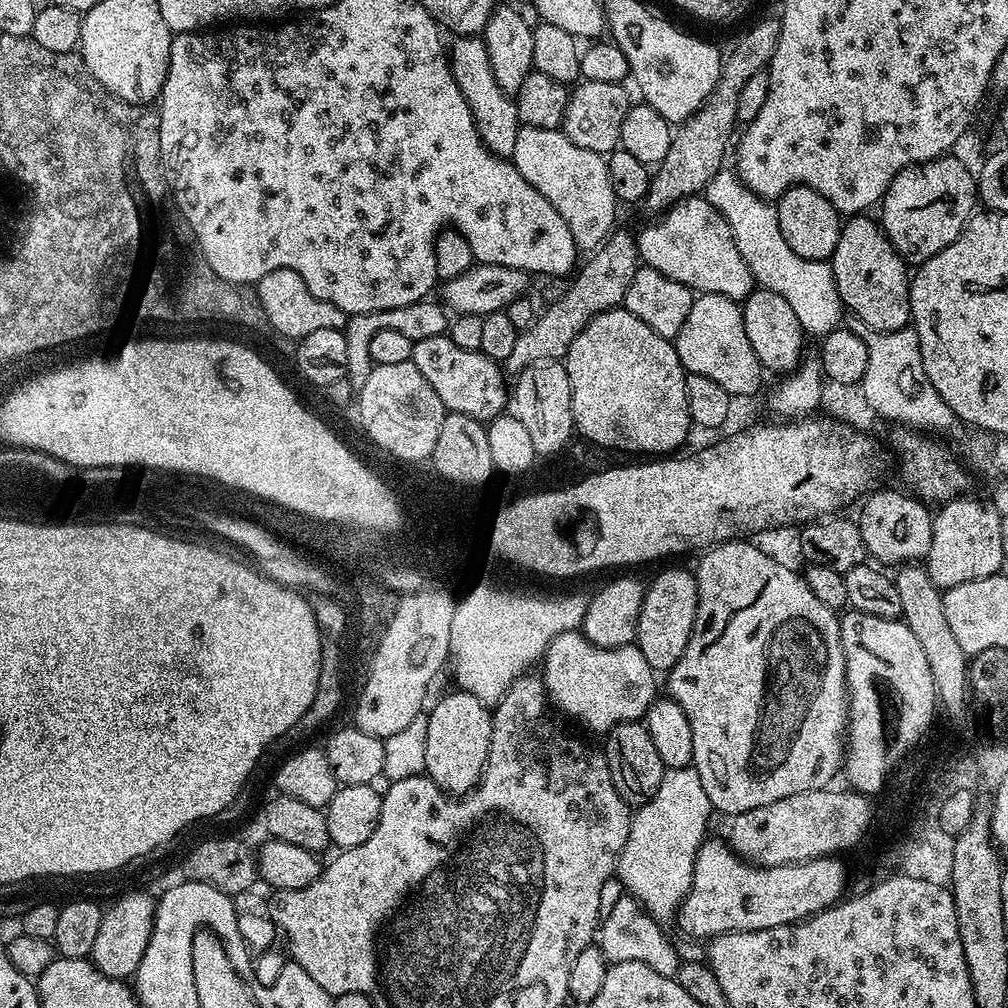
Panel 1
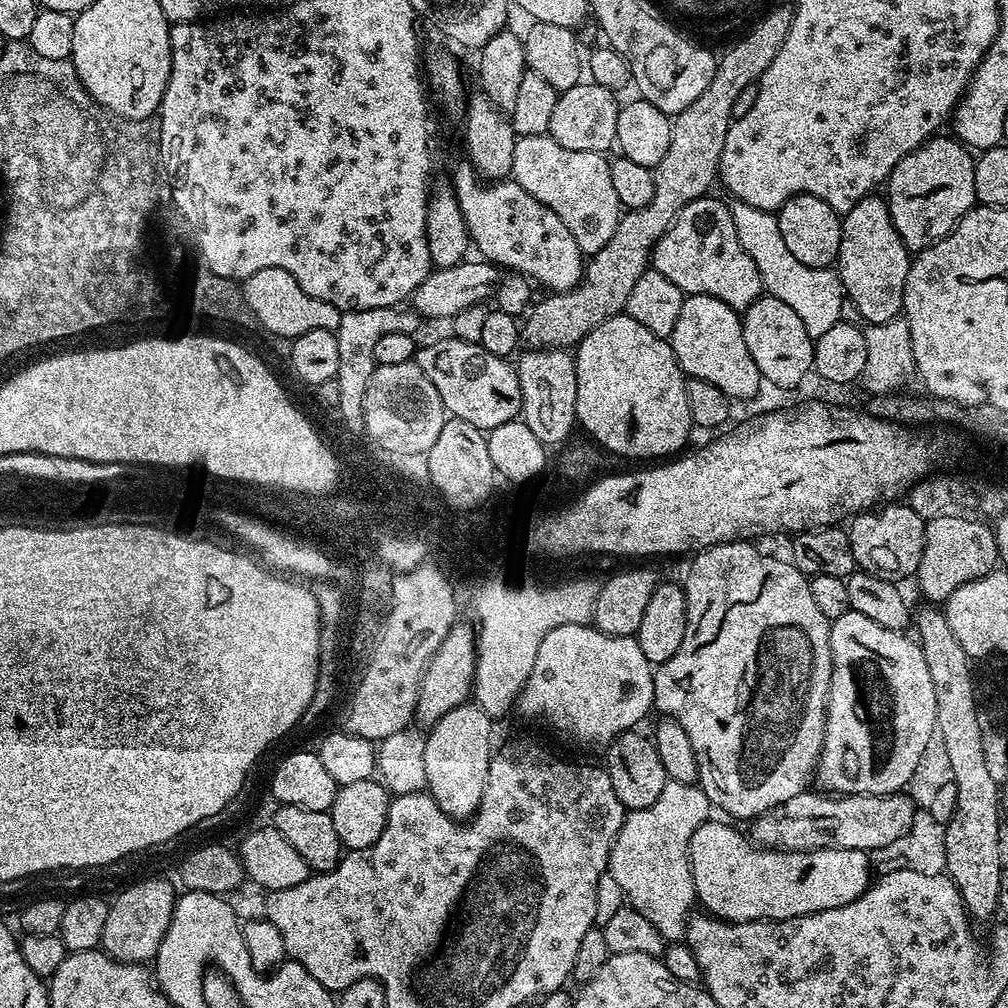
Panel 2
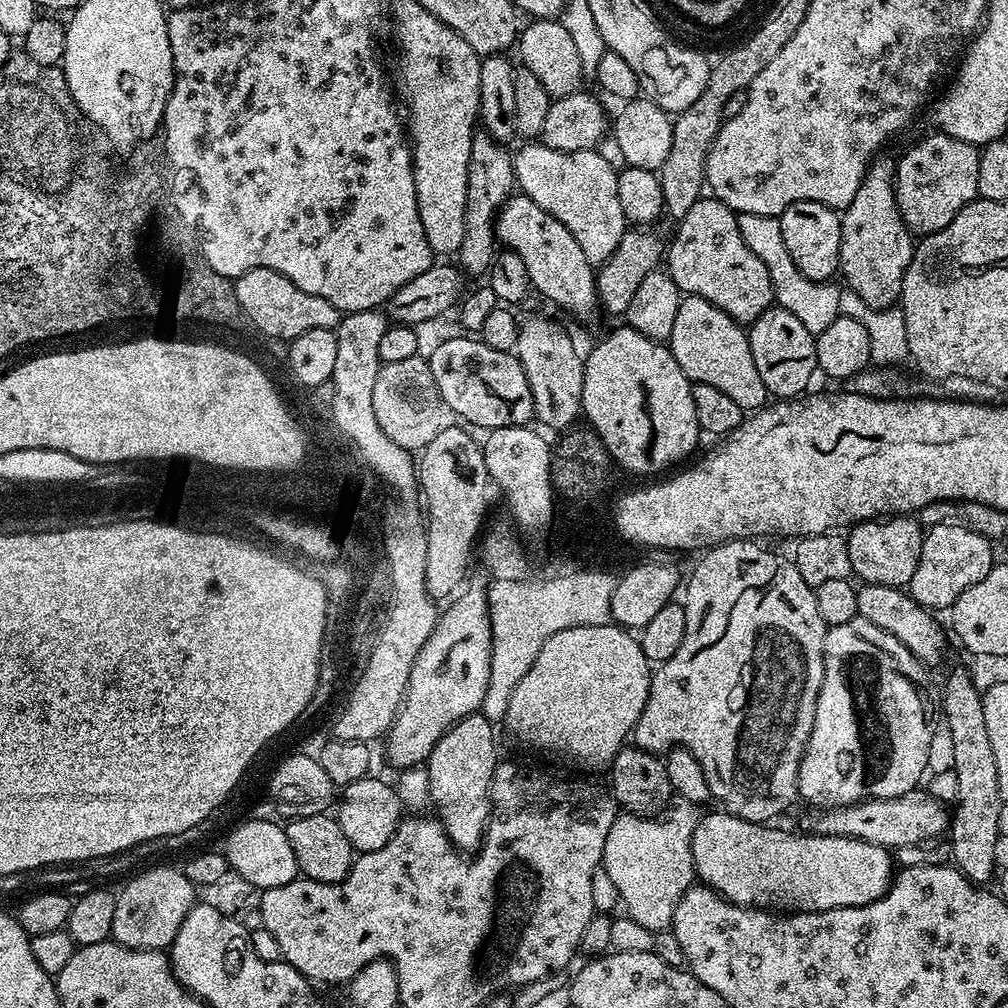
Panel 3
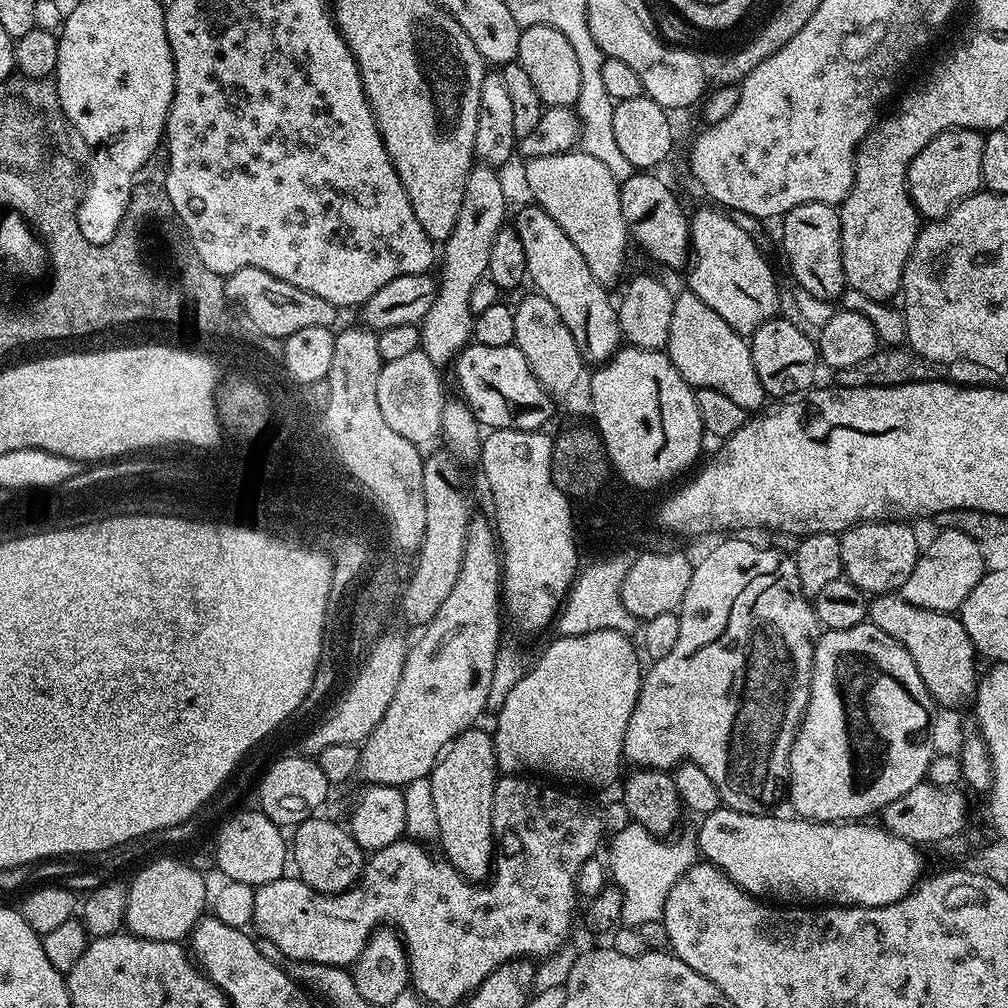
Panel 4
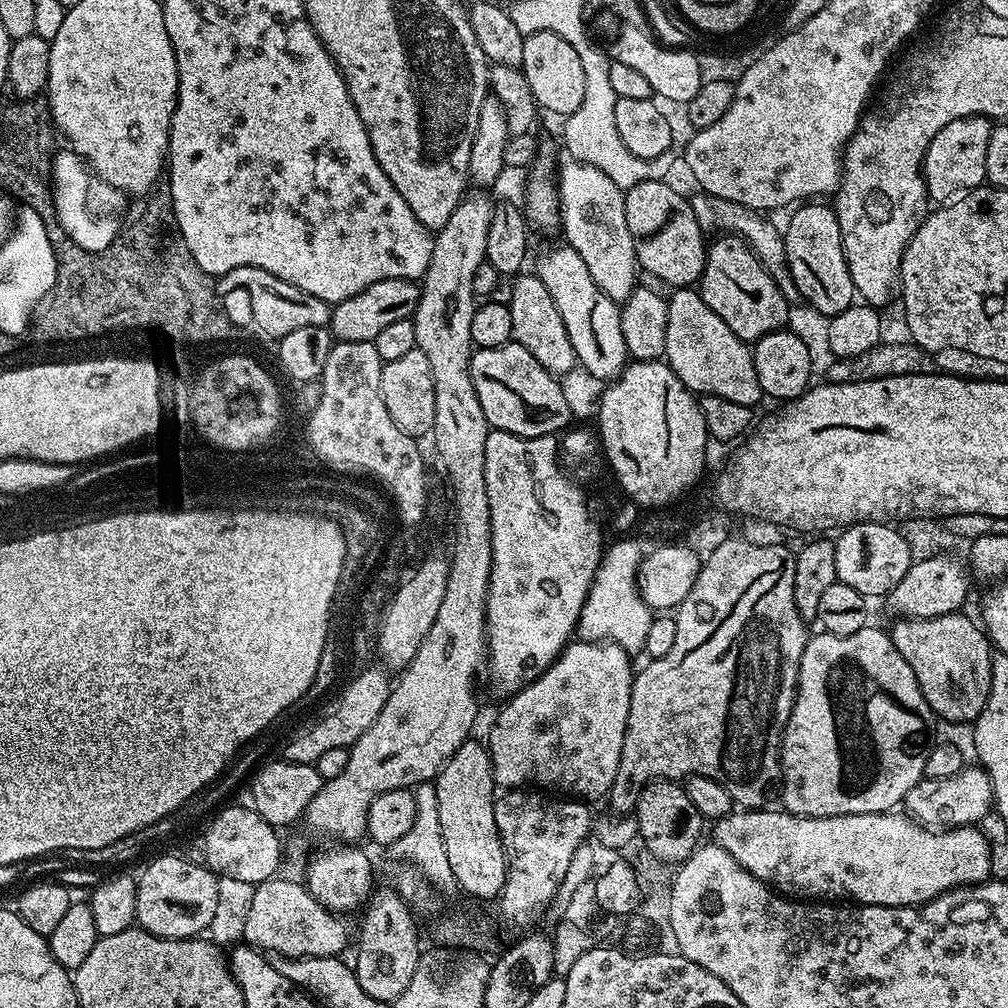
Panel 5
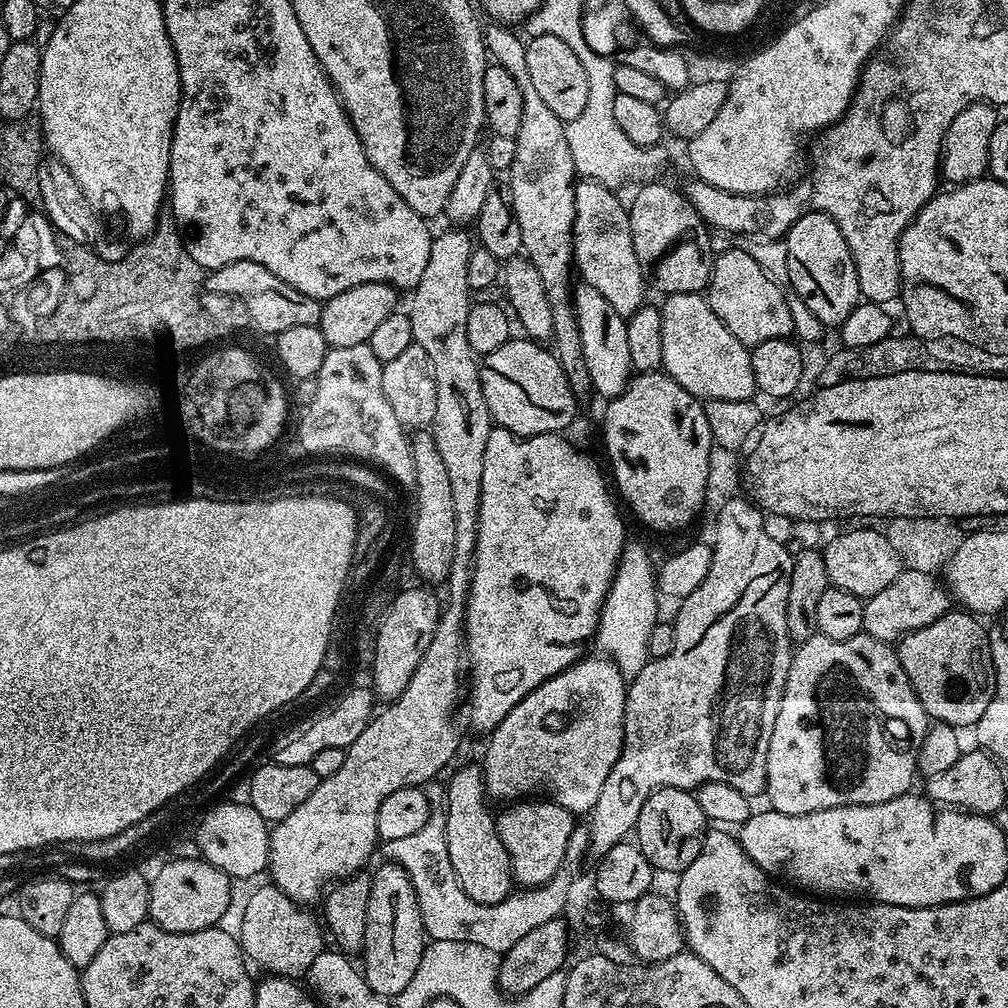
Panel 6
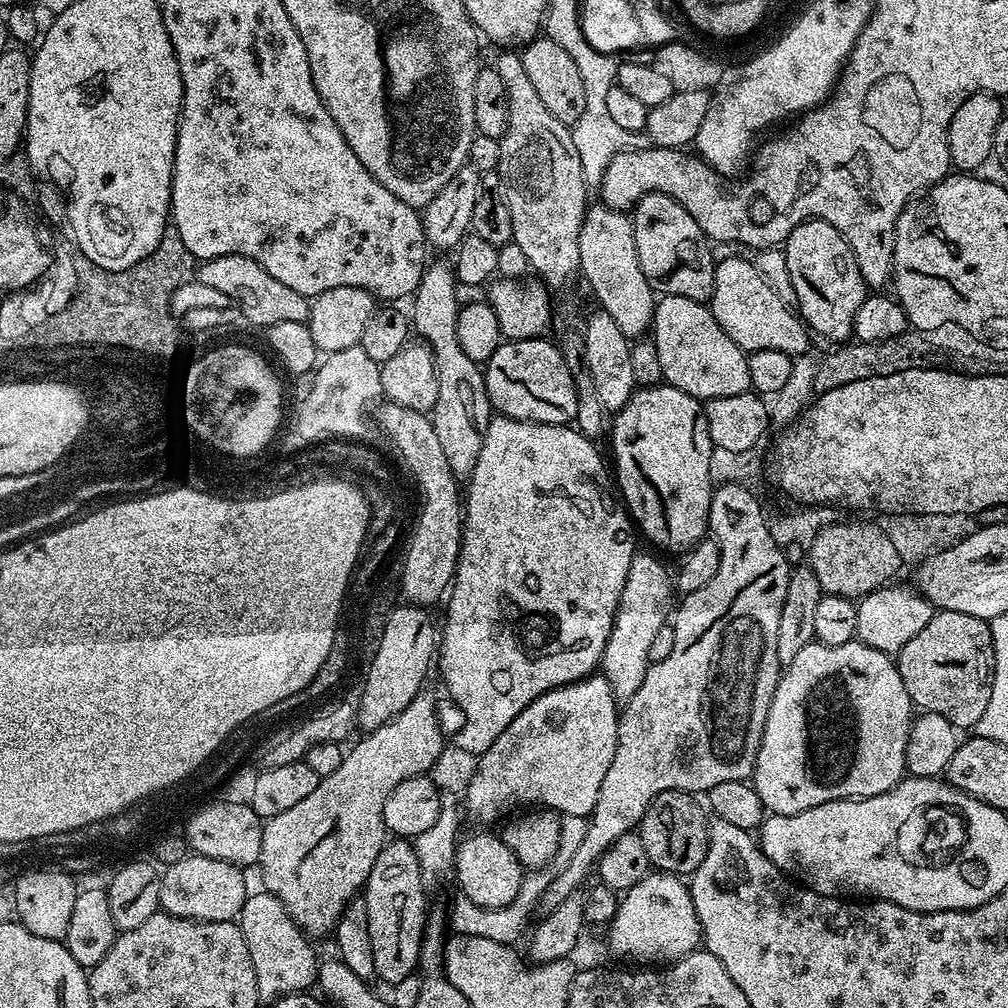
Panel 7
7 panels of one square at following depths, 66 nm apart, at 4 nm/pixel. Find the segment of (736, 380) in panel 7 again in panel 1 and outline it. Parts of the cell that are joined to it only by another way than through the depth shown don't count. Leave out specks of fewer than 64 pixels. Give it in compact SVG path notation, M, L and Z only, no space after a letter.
M713 292L697 295L674 343L685 373L703 374L734 398L752 396L759 390L762 369L750 338L746 338L744 310L737 301Z

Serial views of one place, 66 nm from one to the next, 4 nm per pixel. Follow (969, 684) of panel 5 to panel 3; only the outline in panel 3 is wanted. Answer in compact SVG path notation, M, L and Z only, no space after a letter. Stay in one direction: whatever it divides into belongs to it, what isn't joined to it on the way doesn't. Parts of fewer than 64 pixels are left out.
M861 583L856 588L857 610L864 619L874 622L886 634L894 634L902 646L914 653L921 664L933 666L944 656L944 628L935 620L933 613L922 607L904 588Z

